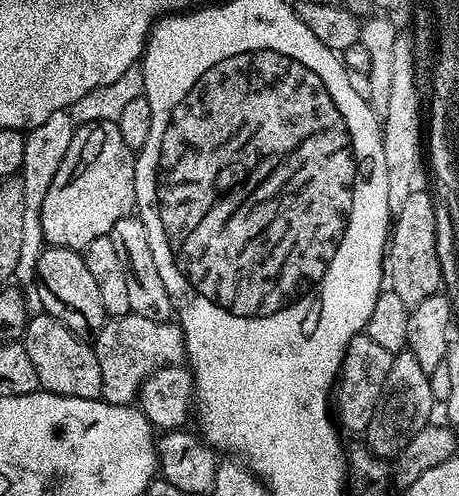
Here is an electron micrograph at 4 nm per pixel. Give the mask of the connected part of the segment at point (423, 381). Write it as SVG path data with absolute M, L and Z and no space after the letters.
M399 351L390 363L390 370L383 383L383 393L365 431L366 445L384 460L398 457L405 445L421 432L421 428L432 421L431 414L437 406L431 392L430 375L424 372L411 351Z

